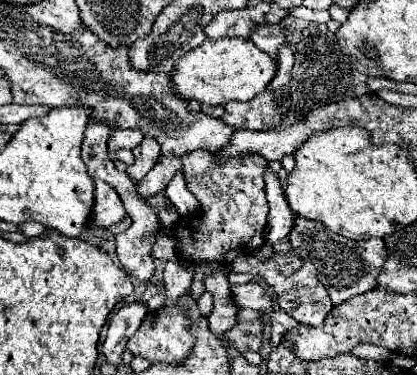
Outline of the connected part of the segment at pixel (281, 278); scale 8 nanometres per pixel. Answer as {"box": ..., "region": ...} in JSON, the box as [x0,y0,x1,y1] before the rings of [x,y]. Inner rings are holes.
{"box":[228,250,332,326],"region":[[[294,250],[288,252],[274,252],[266,262],[256,260],[256,256],[246,254],[246,256],[238,256],[234,262],[228,264],[230,272],[246,272],[246,274],[254,274],[260,280],[264,280],[264,284],[268,288],[274,290],[274,296],[278,300],[278,306],[292,316],[294,320],[308,324],[308,326],[322,326],[324,318],[328,316],[332,302],[330,296],[326,292],[326,288],[322,288],[322,282],[318,282],[318,270],[312,262],[306,262],[304,258],[300,258]]]}

